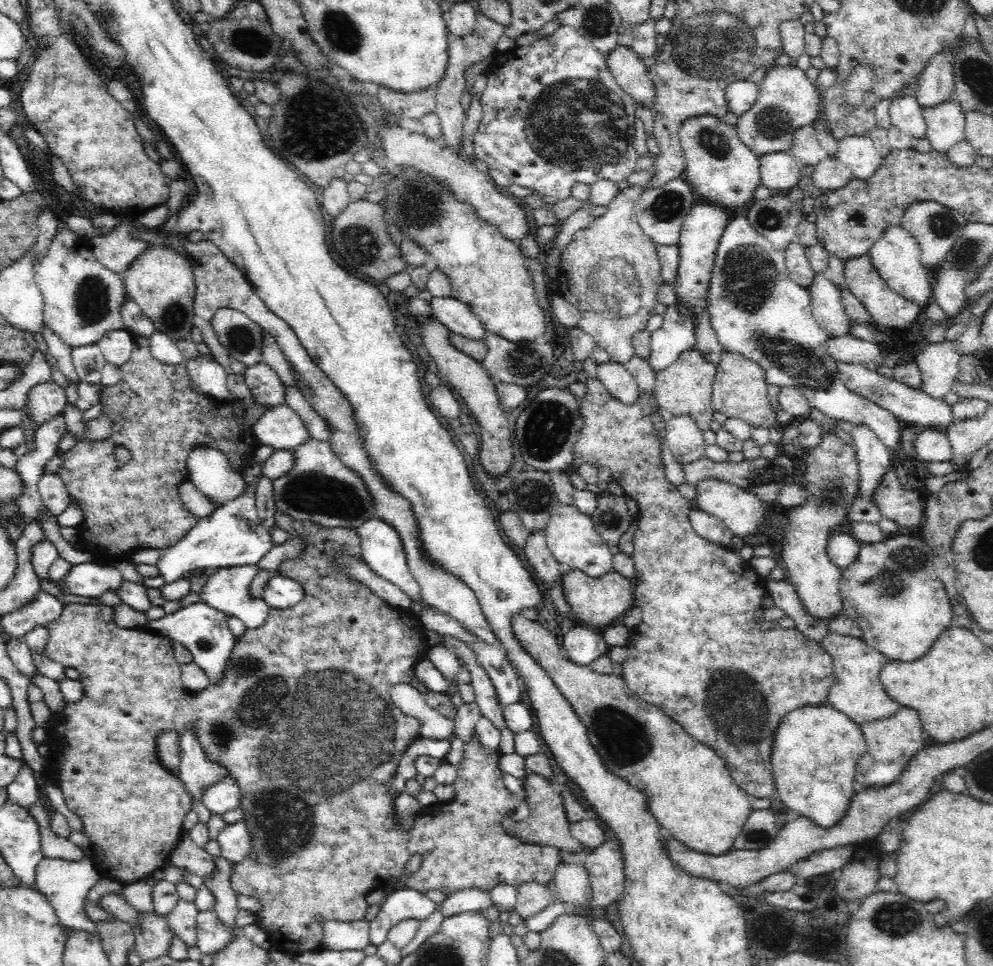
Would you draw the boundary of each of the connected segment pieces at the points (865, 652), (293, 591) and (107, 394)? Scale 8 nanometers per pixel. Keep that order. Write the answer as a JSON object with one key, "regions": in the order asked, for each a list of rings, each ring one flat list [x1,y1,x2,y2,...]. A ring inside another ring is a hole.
{"regions":[[[832,632,826,634,820,643,822,648,832,657,834,665,835,681,829,690,827,704,845,714,857,725,884,720,900,710,902,706,888,696,879,679,884,665,889,661,888,657,866,644,863,639]],[[280,574,270,577,262,591,264,602,277,609,293,607,304,598,304,595,300,584]],[[134,336,133,350,130,359,123,366,120,366,119,370,121,382,114,387,103,387,100,401,98,402,102,403,104,406,103,414,112,418,112,431,108,434,108,438,105,438,103,441,81,441,74,445,70,450,63,454,62,468,54,473,66,482,66,489,68,489,68,493,70,493,71,500,73,500,82,511,83,521,77,532,79,535,78,544,85,552,90,553,95,558,95,562,100,563,109,563,118,558,127,558,133,552,137,552,140,549,159,549,162,551,166,547,174,546,176,542,178,542,196,524,196,522,199,521,199,518,184,506,179,495,180,486,182,486,184,482,189,481,187,470,187,458,189,452,193,448,199,446,218,449,226,455,232,469,235,472,241,473,242,470,244,470,244,467,248,466,248,462,253,460,253,452,258,446,258,442,253,433,254,423,262,417,264,412,266,412,266,409,264,409,262,405,256,405,256,403,254,403,252,392,246,387,246,381,244,381,244,377,240,374,230,374,227,376,228,391,230,391,231,396,235,397,235,400,214,401,194,388,189,381,187,367,184,363,178,365,164,365,156,361,156,359,152,357,152,353,150,353,150,339,146,339,145,337],[117,446,126,446,128,452,130,452,130,458,127,463,113,461,112,453,116,450]]]}

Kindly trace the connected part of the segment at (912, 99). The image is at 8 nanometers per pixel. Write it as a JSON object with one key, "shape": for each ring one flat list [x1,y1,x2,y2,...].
{"shape":[[904,95,891,100,889,104,891,124,899,132,912,139,924,139,927,126,923,117,923,108,915,96]]}

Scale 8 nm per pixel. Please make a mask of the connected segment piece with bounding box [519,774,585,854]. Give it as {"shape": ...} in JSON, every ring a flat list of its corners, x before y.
{"shape":[[526,774,521,784,524,787,524,799,531,807,531,814,529,818,524,820,528,824,528,828,522,830,522,836,519,840,530,845,556,847,560,850,566,850,566,852,572,852,572,854,582,851,585,846,575,840,569,831,571,823,565,814,563,797,558,790,554,789,550,780,539,774]]}

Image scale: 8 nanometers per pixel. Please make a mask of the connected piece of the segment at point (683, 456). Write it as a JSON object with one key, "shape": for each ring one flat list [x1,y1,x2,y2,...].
{"shape":[[682,414,676,417,667,417,665,421,665,432,668,447,672,451,673,457,681,464,685,465,705,456,703,432,697,428,697,424]]}

